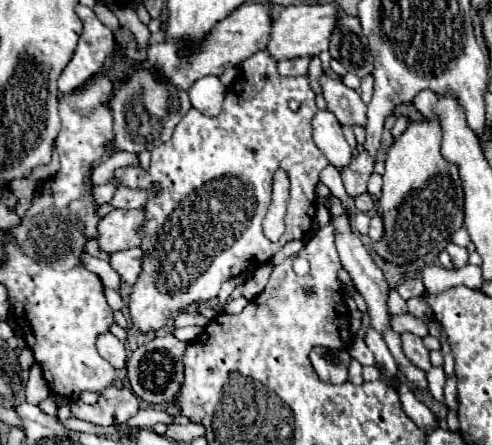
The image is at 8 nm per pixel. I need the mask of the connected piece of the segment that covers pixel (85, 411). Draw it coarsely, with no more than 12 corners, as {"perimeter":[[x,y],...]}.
{"perimeter":[[110,387],[96,405],[76,399],[76,419],[108,427],[138,411],[130,389]]}

